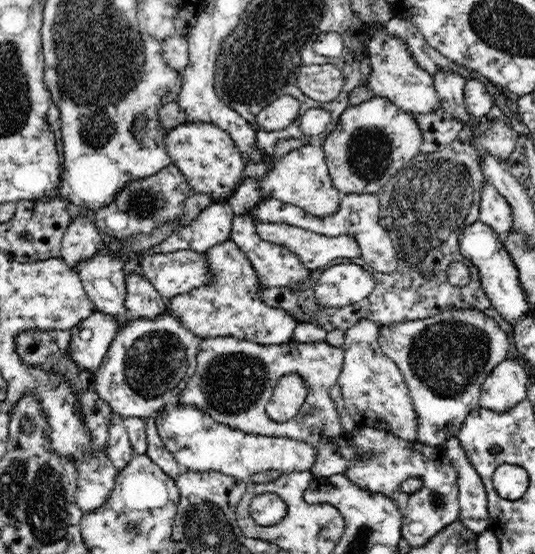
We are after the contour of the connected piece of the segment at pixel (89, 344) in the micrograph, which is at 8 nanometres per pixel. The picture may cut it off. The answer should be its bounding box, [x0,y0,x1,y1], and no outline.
[68,310,119,373]

